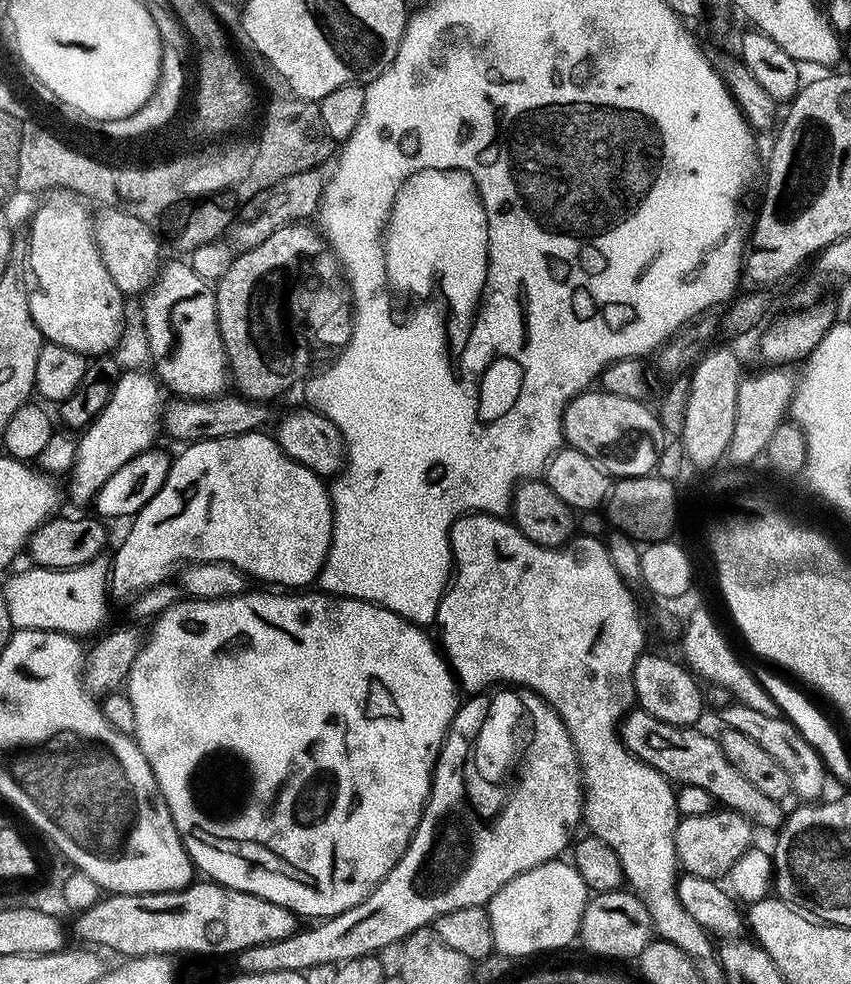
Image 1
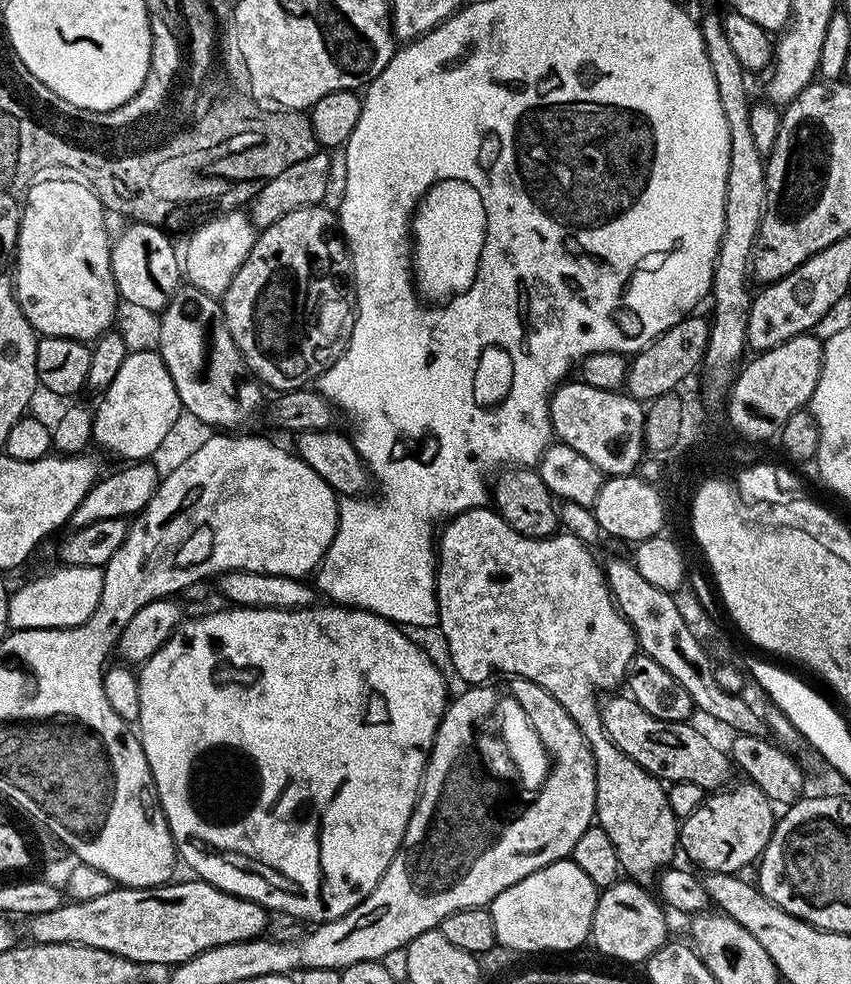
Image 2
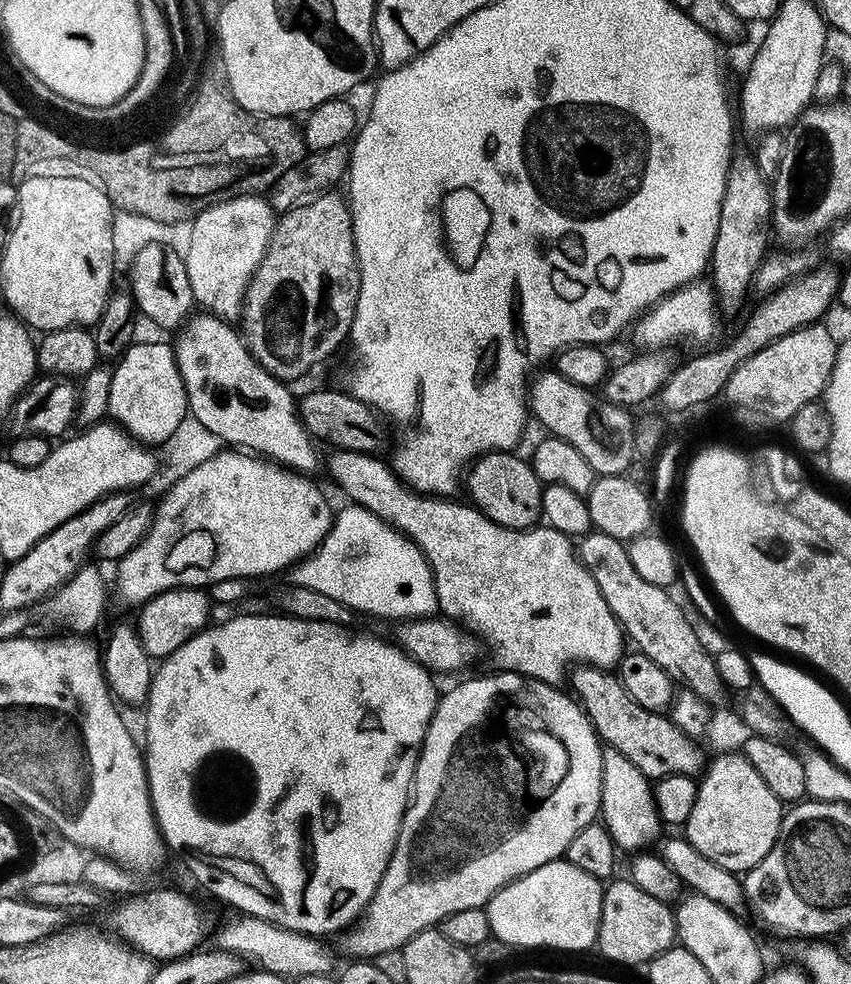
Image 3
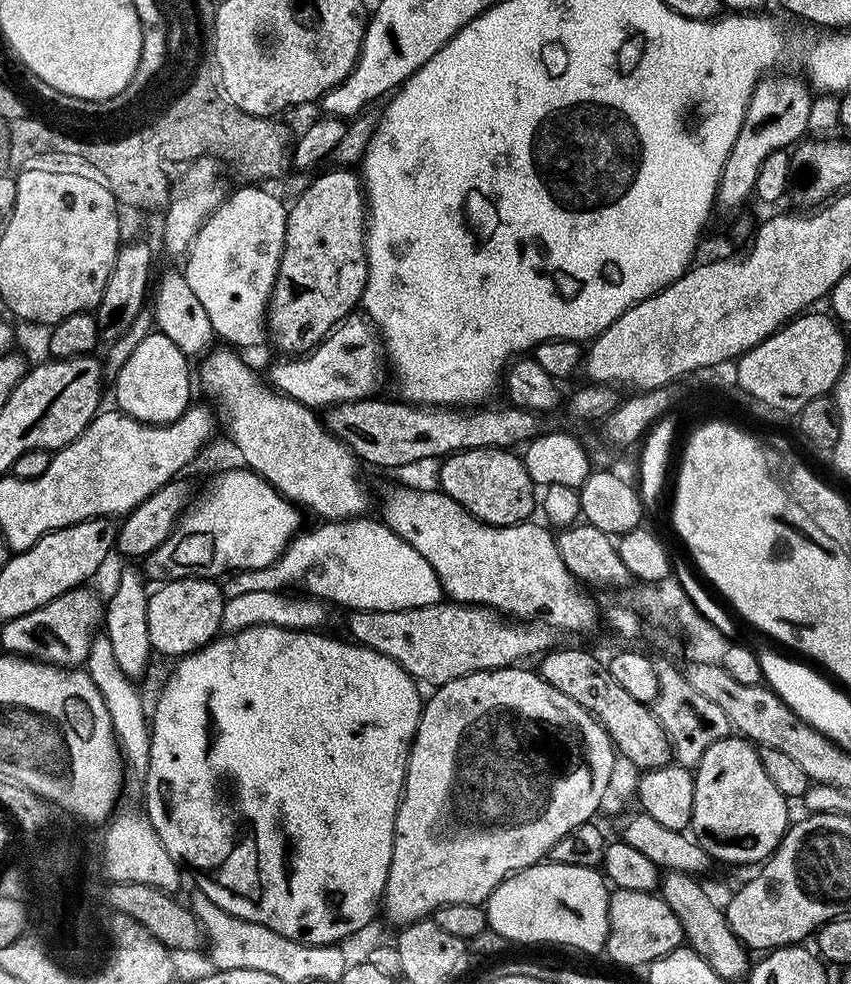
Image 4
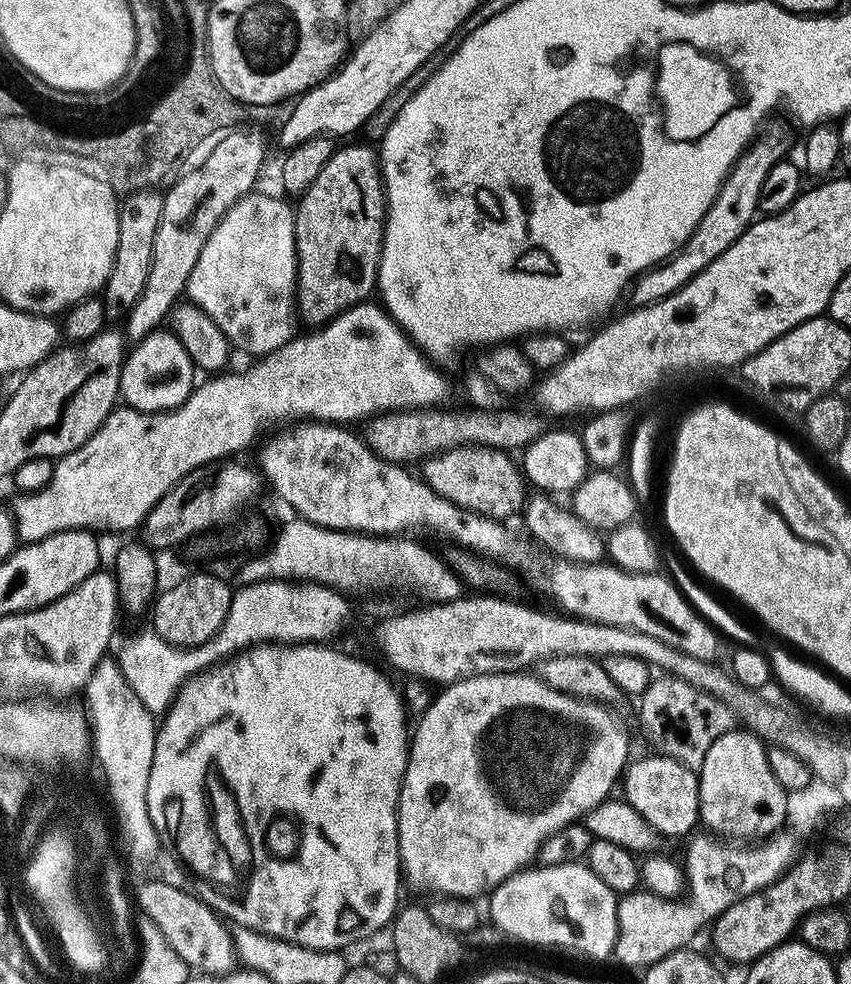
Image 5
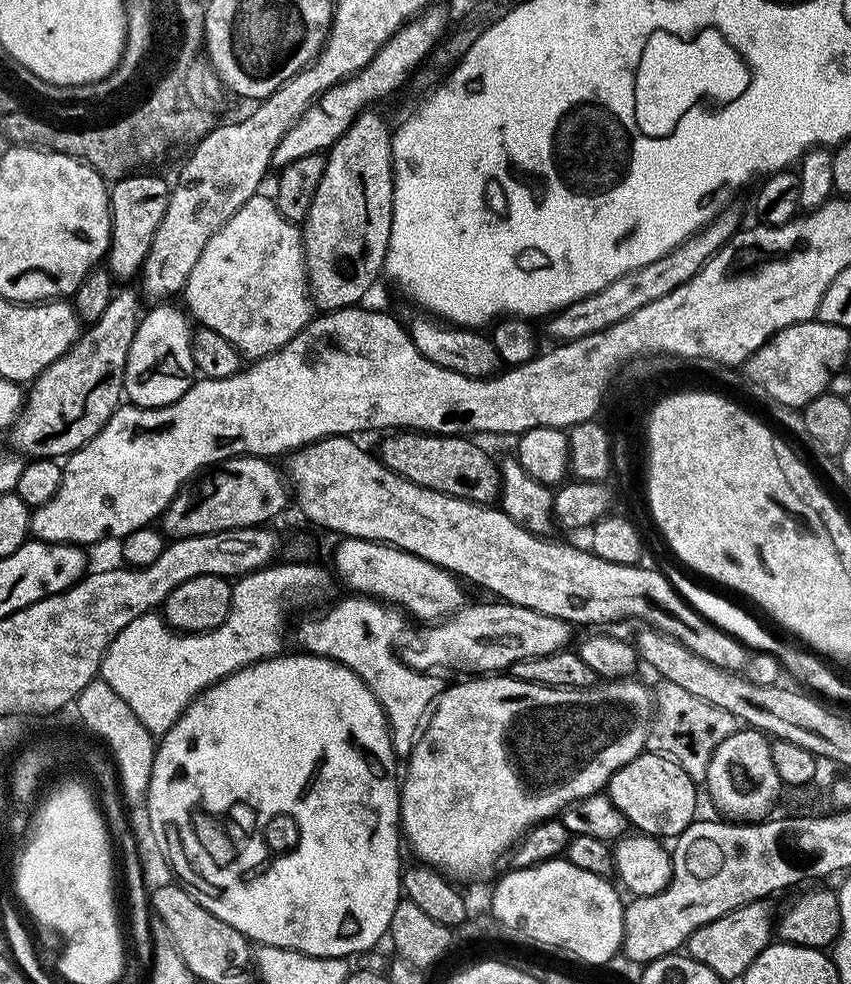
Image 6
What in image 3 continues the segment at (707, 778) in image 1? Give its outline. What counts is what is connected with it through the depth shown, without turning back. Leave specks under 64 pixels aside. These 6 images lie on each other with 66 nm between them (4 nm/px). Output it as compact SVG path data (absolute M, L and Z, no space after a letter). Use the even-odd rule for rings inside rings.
M580 666L571 673L570 684L571 680L571 691L596 729L596 735L607 747L618 750L627 760L634 762L634 766L638 766L649 781L659 782L666 776L696 778L703 773L706 755L696 745L699 743L677 727L667 715L638 706L638 702L624 693L619 675L603 668Z

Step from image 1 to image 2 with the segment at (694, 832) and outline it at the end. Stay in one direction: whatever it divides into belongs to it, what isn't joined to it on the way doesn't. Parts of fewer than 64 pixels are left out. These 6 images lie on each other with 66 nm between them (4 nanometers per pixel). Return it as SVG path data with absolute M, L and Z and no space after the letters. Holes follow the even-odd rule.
M740 782L737 788L729 787L727 790L717 791L709 795L694 814L683 817L678 828L678 848L681 853L688 855L688 860L701 873L730 872L733 874L743 873L749 866L755 865L764 853L764 848L770 842L772 830L776 826L777 817L772 816L774 805L771 800L758 790L758 786L747 782Z

